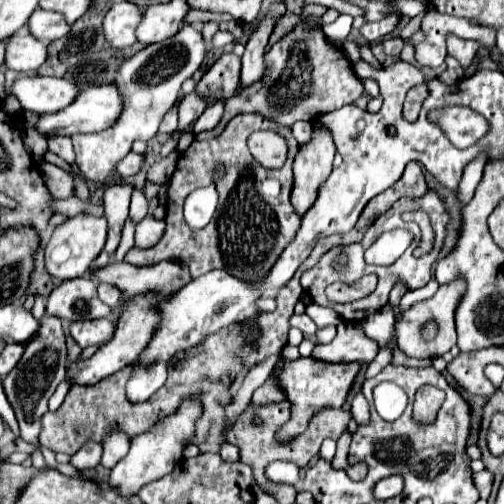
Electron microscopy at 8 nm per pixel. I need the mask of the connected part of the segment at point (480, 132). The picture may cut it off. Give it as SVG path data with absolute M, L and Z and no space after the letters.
M443 107L429 113L431 121L439 121L443 133L459 149L467 149L487 133L487 121L469 107Z

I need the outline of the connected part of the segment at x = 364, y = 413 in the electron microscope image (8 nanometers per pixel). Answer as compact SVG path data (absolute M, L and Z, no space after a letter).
M357 393L357 395L353 397L351 413L353 413L353 417L355 417L357 423L367 423L367 421L369 421L369 403L365 401L363 393Z

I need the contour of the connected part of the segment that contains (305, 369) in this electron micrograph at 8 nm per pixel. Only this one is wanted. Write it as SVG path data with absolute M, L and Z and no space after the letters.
M313 357L295 359L295 361L281 359L275 365L273 373L277 375L279 387L285 393L287 401L291 403L291 419L283 427L279 427L277 439L291 441L307 429L309 419L315 413L319 413L325 407L341 407L345 403L349 387L353 383L355 375L359 373L359 363L327 363L327 361L319 361Z

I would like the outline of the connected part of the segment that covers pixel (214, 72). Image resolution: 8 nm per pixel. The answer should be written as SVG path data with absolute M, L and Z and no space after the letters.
M235 53L221 55L199 79L195 93L209 103L231 99L239 91L239 67L241 59Z

